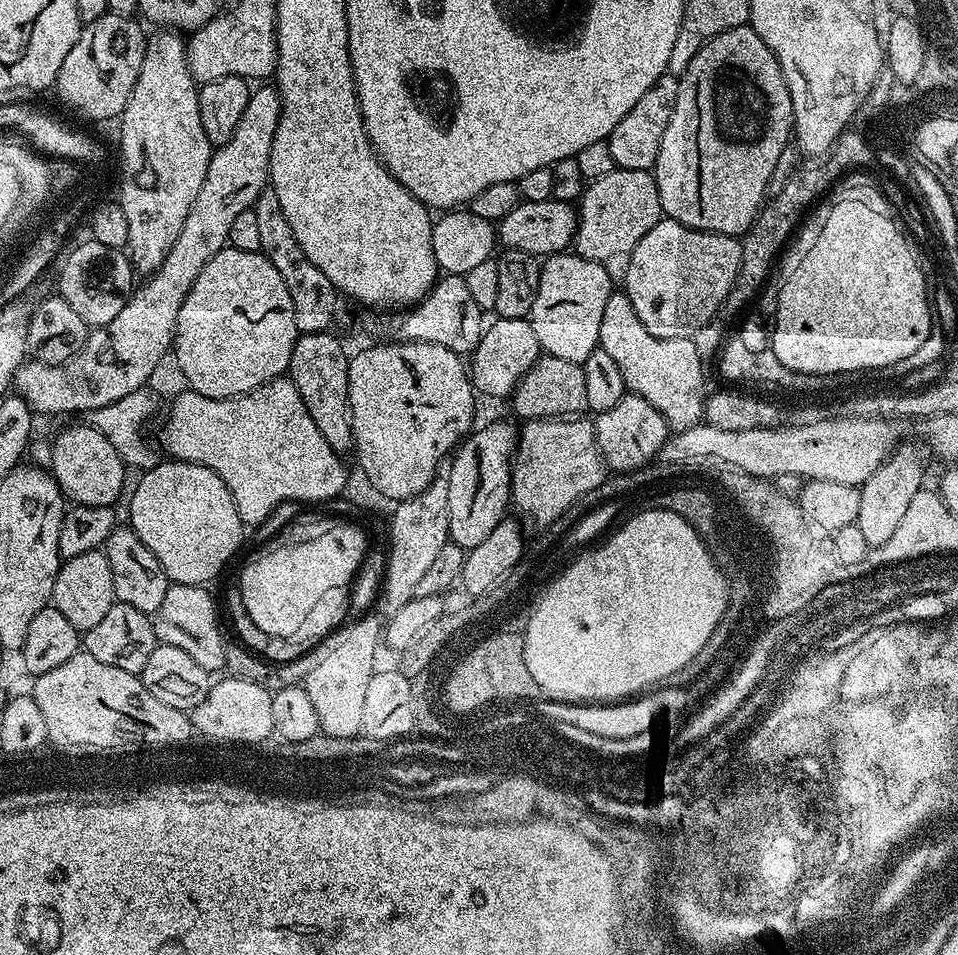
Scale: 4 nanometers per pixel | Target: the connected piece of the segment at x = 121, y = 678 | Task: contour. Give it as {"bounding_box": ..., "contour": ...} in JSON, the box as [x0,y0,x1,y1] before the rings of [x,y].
{"bounding_box":[30,651,188,744],"contour":[[[86,651],[75,652],[62,666],[54,666],[54,670],[46,670],[46,674],[35,677],[31,681],[30,694],[34,702],[38,702],[38,710],[42,710],[42,718],[46,721],[46,730],[51,740],[61,740],[62,744],[127,744],[137,740],[149,740],[161,743],[171,740],[184,740],[188,735],[188,724],[184,718],[188,714],[183,708],[166,706],[166,702],[158,702],[150,690],[135,672],[118,670],[118,666],[106,666],[106,662],[98,662]]]}

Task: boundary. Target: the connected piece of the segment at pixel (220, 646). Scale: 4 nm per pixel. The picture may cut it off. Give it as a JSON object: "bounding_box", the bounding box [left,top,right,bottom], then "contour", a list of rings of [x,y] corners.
{"bounding_box":[152,583,228,674],"contour":[[[169,583],[166,598],[162,598],[162,606],[152,616],[152,629],[156,631],[159,643],[178,646],[178,650],[186,650],[198,666],[207,672],[216,674],[223,669],[226,662],[228,644],[220,633],[220,616],[216,613],[216,600],[208,593],[207,587],[198,584]]]}

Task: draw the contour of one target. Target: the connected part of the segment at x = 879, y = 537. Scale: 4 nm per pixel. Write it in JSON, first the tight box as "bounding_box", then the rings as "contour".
{"bounding_box":[855,443,925,550],"contour":[[[901,443],[892,455],[878,466],[878,470],[874,470],[874,474],[870,474],[868,480],[859,485],[860,505],[855,524],[862,530],[862,535],[872,550],[880,548],[882,542],[886,542],[894,535],[894,530],[898,530],[906,509],[914,499],[914,494],[922,490],[920,479],[924,476],[925,449],[923,447],[920,449],[916,444],[903,444]]]}

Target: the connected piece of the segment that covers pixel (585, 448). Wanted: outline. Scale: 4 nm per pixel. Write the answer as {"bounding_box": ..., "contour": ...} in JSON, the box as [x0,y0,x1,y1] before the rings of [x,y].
{"bounding_box":[511,418,606,526],"contour":[[[584,418],[530,420],[518,432],[511,461],[511,507],[539,526],[547,526],[584,494],[605,483],[606,465],[596,445],[596,430]]]}

